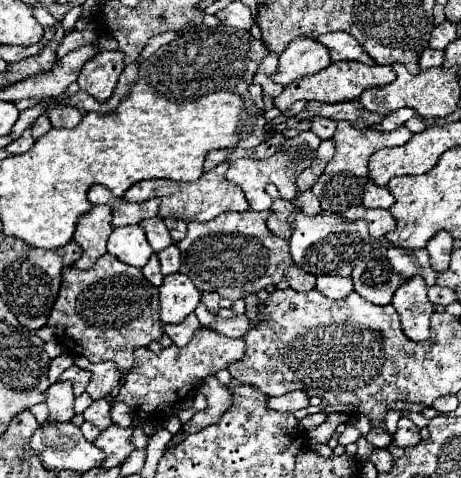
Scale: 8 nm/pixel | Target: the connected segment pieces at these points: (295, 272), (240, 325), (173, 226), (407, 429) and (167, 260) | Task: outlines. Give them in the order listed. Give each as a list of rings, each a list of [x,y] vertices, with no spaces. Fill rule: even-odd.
[[[295,264],[285,270],[285,280],[287,280],[287,284],[289,284],[293,290],[297,290],[297,292],[305,292],[305,290],[315,288],[315,276],[303,272],[303,270],[297,268]]]
[[[245,314],[233,316],[233,318],[217,318],[217,322],[211,326],[211,330],[225,334],[229,338],[243,338],[251,328],[253,328],[253,322]]]
[[[165,218],[163,220],[165,222],[165,226],[169,228],[169,232],[171,232],[171,238],[175,240],[175,242],[179,242],[183,236],[185,236],[185,222],[183,220],[175,220],[175,218]]]
[[[399,418],[399,422],[397,422],[397,432],[393,434],[393,446],[409,448],[409,446],[417,446],[419,440],[421,440],[419,428],[417,428],[411,420]]]
[[[171,244],[167,250],[161,250],[159,254],[159,262],[161,262],[161,272],[167,276],[171,272],[179,272],[181,266],[181,258],[179,258],[179,250],[175,244]]]

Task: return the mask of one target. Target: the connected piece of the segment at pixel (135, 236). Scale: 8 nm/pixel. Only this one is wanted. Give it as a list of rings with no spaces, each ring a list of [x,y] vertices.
[[[123,226],[115,228],[107,242],[107,252],[119,258],[125,264],[131,264],[135,268],[143,268],[153,254],[153,248],[149,246],[145,232],[141,226]]]

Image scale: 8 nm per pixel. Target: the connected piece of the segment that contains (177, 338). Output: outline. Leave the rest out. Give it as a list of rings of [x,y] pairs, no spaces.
[[[189,314],[181,324],[167,324],[165,326],[165,334],[177,344],[177,346],[187,346],[195,334],[195,330],[199,330],[201,324],[197,320],[195,314]]]

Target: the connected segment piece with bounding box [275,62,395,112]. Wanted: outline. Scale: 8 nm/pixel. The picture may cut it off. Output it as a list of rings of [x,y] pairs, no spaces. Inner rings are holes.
[[[333,62],[329,64],[325,70],[311,74],[311,76],[303,76],[297,78],[295,82],[291,82],[277,98],[275,98],[275,106],[285,112],[293,102],[297,100],[319,100],[319,102],[347,102],[347,100],[357,100],[365,90],[375,88],[375,86],[383,86],[383,84],[391,84],[395,80],[395,72],[391,70],[391,66],[367,66],[361,62]]]

